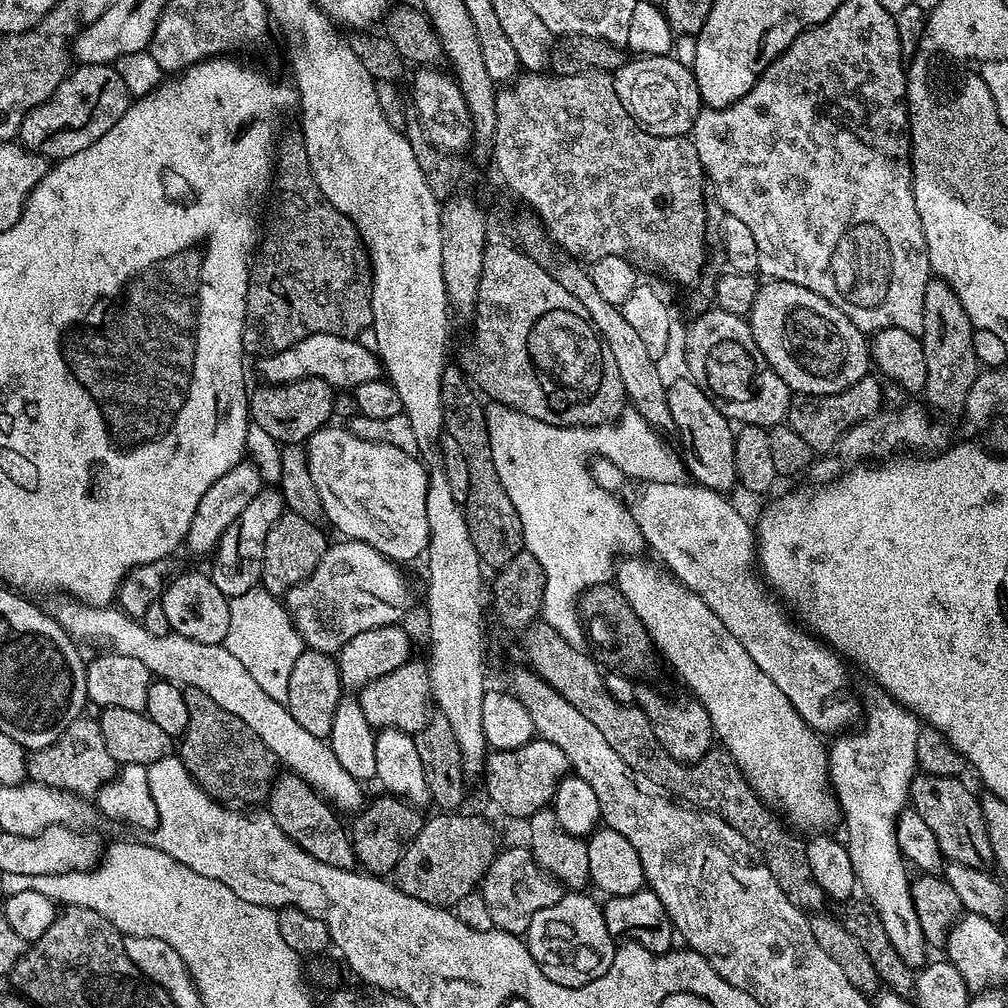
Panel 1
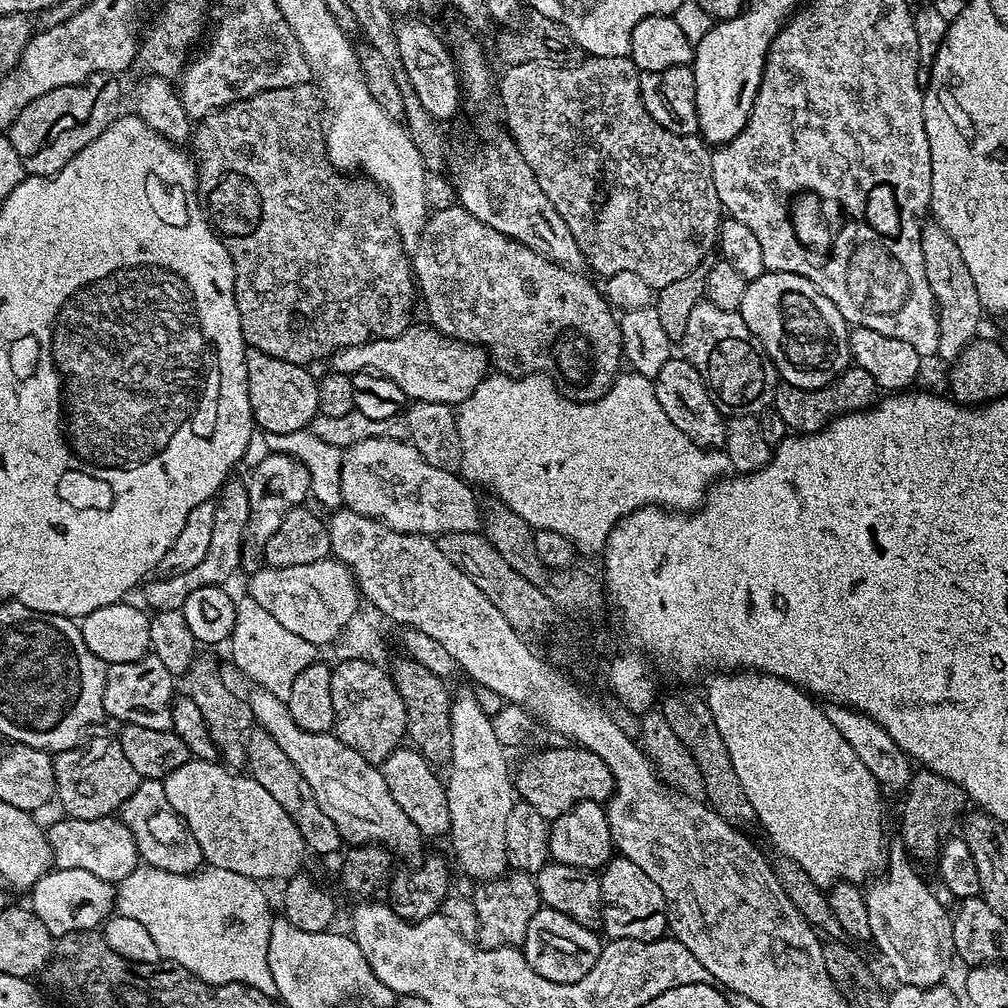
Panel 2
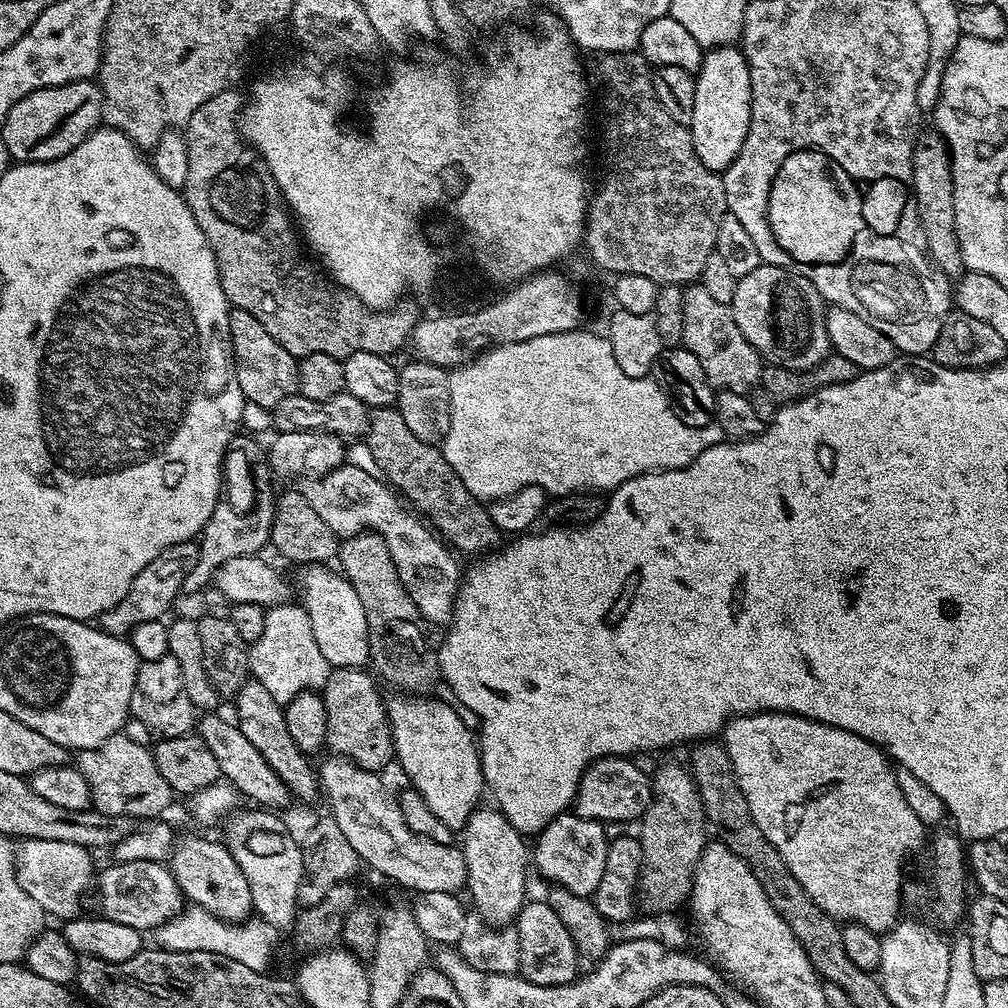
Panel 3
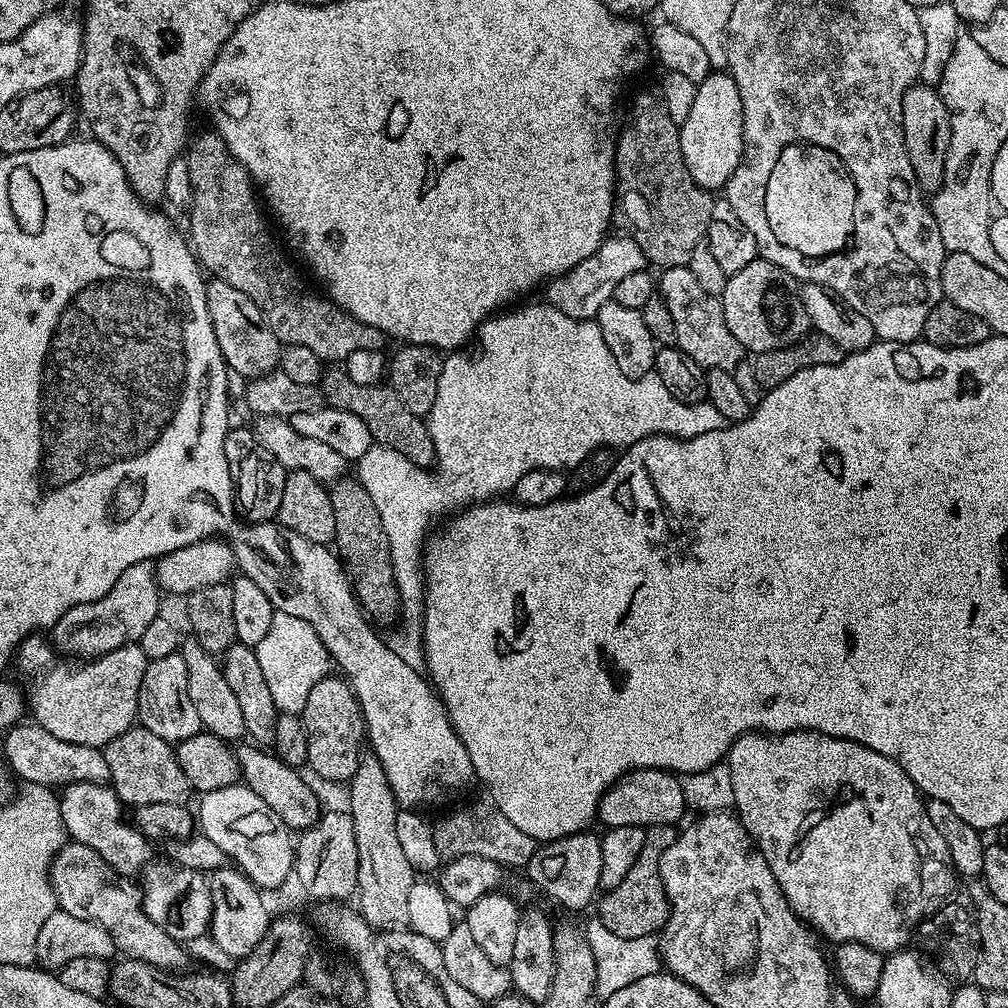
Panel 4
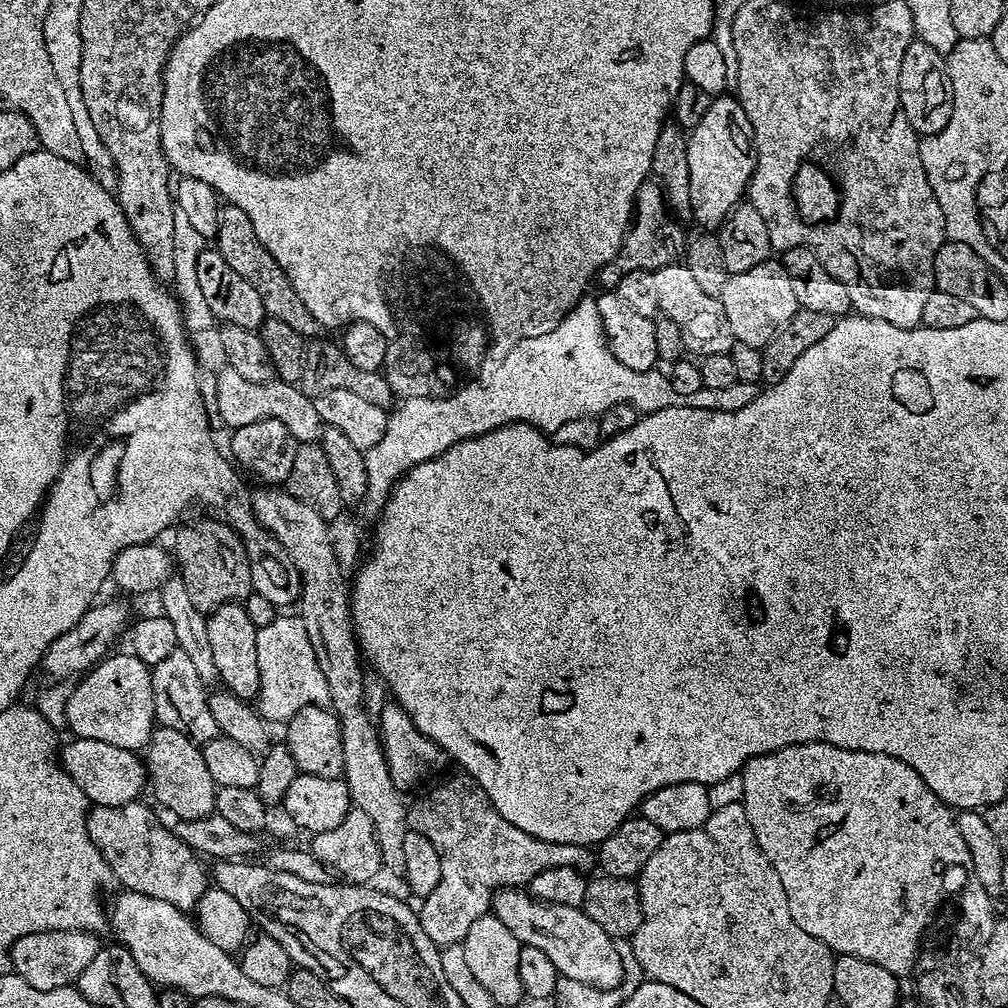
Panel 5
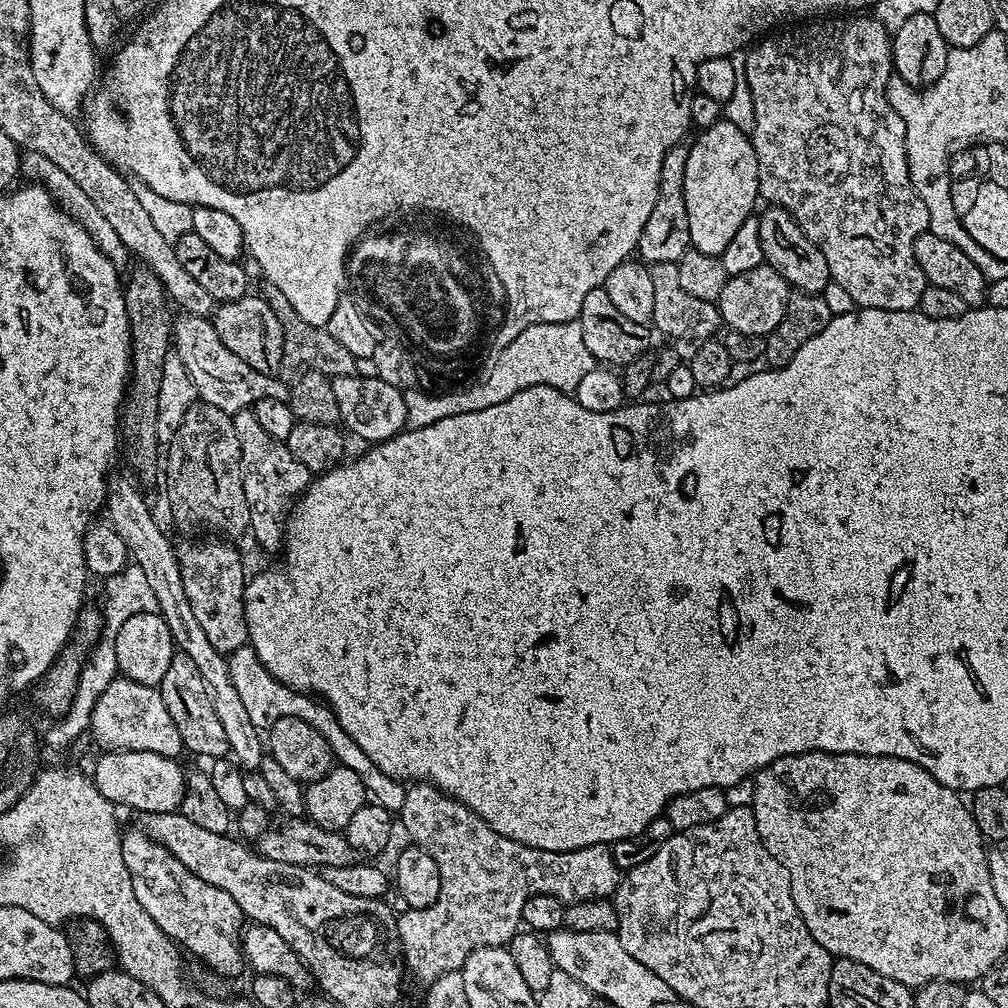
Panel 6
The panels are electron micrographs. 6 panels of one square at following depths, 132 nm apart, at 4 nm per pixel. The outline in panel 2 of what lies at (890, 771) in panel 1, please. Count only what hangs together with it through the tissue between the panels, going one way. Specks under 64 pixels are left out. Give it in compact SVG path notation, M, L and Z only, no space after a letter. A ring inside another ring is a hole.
M893 843L888 850L886 867L883 869L882 875L879 877L879 880L881 879L880 884L874 885L872 889L869 887L864 898L866 906L868 907L868 913L870 914L870 934L872 935L871 943L873 945L876 944L877 950L884 955L885 962L892 967L892 972L897 976L897 981L899 981L900 984L909 984L910 986L918 986L919 988L933 988L935 984L939 984L945 979L944 975L948 972L948 963L950 963L951 960L954 960L954 934L952 933L952 918L949 909L944 909L943 902L940 901L930 889L928 889L927 882L924 881L923 878L920 877L914 869L912 869L912 867L914 867L913 861L910 859L908 853L905 852L903 843Z

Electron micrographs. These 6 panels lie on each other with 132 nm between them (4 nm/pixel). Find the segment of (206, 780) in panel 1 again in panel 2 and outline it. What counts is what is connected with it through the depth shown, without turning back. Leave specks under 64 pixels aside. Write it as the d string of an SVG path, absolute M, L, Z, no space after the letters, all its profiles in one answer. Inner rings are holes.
M197 658L186 673L188 688L186 695L202 710L202 718L206 718L206 726L210 730L212 745L216 748L219 759L228 766L240 766L246 760L248 733L254 727L252 708L243 695L235 696L228 689L228 684L215 672L216 664L212 660Z

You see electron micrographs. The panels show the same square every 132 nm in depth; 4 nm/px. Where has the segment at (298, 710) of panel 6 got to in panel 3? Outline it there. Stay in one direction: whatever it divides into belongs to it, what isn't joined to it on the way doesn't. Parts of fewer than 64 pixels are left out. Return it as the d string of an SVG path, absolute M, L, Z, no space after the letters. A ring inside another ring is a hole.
M292 602L265 611L262 634L250 644L248 666L254 679L262 682L281 706L289 704L298 694L323 689L330 671L322 650L318 650L318 642L314 642L306 610Z

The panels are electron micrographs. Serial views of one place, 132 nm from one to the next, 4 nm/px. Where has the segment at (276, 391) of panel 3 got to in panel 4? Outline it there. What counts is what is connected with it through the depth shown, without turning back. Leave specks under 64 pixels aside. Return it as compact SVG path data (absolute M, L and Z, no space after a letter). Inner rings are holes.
M212 278L207 281L206 306L210 310L210 322L214 326L214 338L222 350L229 369L245 378L263 376L275 369L282 360L280 339L270 330L262 310L242 290L230 286L230 282Z

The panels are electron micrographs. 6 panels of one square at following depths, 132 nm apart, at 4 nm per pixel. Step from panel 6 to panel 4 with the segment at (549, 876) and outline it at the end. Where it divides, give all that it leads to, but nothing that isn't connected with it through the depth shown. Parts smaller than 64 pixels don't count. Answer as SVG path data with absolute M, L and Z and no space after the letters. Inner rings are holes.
M485 804L460 808L440 821L435 821L432 824L434 846L438 846L445 861L457 860L459 856L481 856L508 870L523 869L535 854L538 842L530 838L530 834L522 834L522 830L518 830L518 826L514 826L514 822L510 822L510 818L506 818L506 814L502 814L499 808Z

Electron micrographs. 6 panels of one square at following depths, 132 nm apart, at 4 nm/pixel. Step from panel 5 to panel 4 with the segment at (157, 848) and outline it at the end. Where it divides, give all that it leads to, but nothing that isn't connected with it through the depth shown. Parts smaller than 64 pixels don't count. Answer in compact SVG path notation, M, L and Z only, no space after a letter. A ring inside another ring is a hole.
M78 782L67 785L59 797L65 833L75 843L90 846L90 850L98 853L119 876L136 878L149 867L153 841L145 838L140 829L126 819L125 805L120 803L111 786Z

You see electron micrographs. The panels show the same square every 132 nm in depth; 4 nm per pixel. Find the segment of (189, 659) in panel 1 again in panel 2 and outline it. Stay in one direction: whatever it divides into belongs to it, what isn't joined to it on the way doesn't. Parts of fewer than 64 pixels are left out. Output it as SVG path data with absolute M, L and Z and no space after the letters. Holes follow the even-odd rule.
M253 687L251 691L252 693L247 693L246 699L252 708L253 721L263 728L266 734L270 734L270 738L274 738L274 742L278 742L280 749L285 752L286 758L290 758L290 762L294 762L294 766L298 766L298 770L302 770L302 778L306 778L306 782L310 782L310 790L314 790L314 798L318 798L318 806L322 806L323 812L333 820L334 826L338 826L341 841L352 846L381 844L383 848L388 849L399 859L401 856L404 860L413 859L412 861L415 861L421 855L420 831L416 829L414 822L410 822L410 818L406 818L406 814L400 809L398 802L394 802L390 789L386 787L386 778L381 774L379 767L366 762L362 758L362 754L350 750L350 746L343 744L335 734L302 730L302 726L298 726L298 722L294 722L294 718L290 718L287 703L267 692L265 688Z

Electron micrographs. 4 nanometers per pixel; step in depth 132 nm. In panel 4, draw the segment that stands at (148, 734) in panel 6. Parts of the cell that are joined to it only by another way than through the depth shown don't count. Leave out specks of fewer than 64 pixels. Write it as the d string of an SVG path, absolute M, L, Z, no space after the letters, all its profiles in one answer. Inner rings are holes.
M127 644L105 656L89 659L85 668L67 668L60 664L52 668L40 680L40 685L30 692L30 712L36 716L35 723L44 728L54 738L62 738L62 742L75 744L91 744L103 746L114 738L118 738L127 728L133 727L137 719L138 690L142 686L142 674L146 670L149 658L139 644Z

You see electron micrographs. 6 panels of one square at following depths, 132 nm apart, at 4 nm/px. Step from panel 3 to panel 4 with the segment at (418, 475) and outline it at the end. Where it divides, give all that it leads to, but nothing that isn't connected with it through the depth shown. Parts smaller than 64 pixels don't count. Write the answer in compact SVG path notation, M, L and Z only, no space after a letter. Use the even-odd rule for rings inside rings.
M332 366L325 371L322 392L331 407L358 414L358 418L366 422L375 443L398 450L398 454L421 466L433 463L436 451L428 433L427 423L414 415L406 406L406 402L402 402L402 398L398 398L398 394L387 383L371 384L368 388L358 386L358 382L354 382L345 374L343 367Z

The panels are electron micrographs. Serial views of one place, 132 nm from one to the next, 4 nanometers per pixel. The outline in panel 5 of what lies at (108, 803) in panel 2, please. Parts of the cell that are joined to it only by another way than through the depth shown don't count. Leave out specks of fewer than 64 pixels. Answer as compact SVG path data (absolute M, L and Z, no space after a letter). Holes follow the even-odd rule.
M153 727L152 738L143 749L142 759L150 792L152 788L153 794L156 795L155 803L161 809L169 808L176 815L177 821L206 818L216 812L218 786L214 778L210 778L210 770L206 767L201 745L186 738L186 734L178 734L178 730L173 728Z

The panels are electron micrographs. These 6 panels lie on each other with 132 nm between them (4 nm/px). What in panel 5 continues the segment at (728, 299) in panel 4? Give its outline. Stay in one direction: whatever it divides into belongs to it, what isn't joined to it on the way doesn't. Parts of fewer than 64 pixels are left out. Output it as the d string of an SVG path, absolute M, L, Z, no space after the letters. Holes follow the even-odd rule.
M769 258L758 266L750 266L750 270L742 270L742 274L729 274L719 294L722 310L726 310L726 322L730 322L733 341L763 349L774 334L787 325L788 320L798 311L794 298L794 290L790 286L790 278L786 274L783 263L779 259Z

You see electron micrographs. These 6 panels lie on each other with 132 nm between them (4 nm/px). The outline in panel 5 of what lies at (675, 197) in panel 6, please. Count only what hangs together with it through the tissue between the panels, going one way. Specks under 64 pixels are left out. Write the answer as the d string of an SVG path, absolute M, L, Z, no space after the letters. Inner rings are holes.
M646 179L636 195L628 233L624 236L620 249L616 251L616 257L600 268L598 281L600 280L601 289L615 289L616 283L634 270L653 273L657 268L677 263L681 259L686 235L684 236L683 230L672 221L671 214L673 215L663 187L655 179Z

